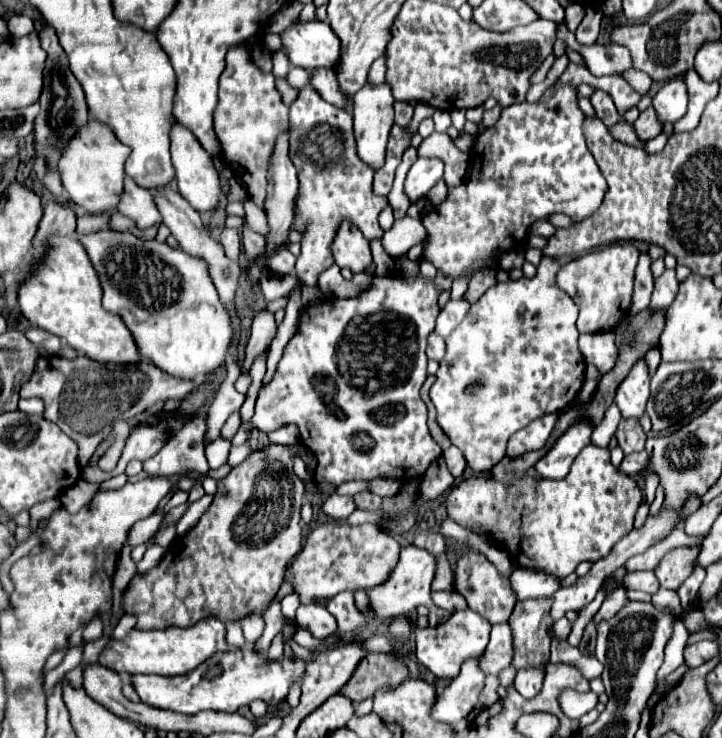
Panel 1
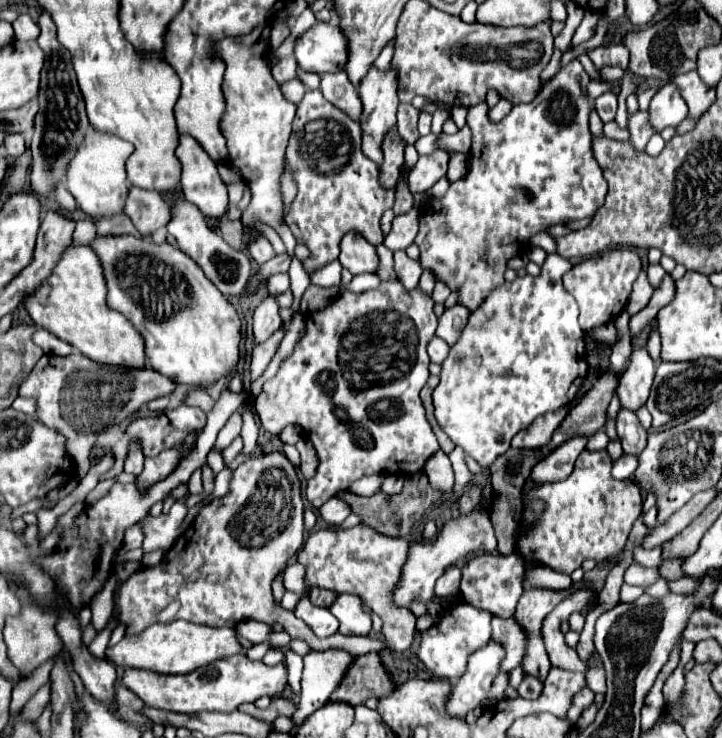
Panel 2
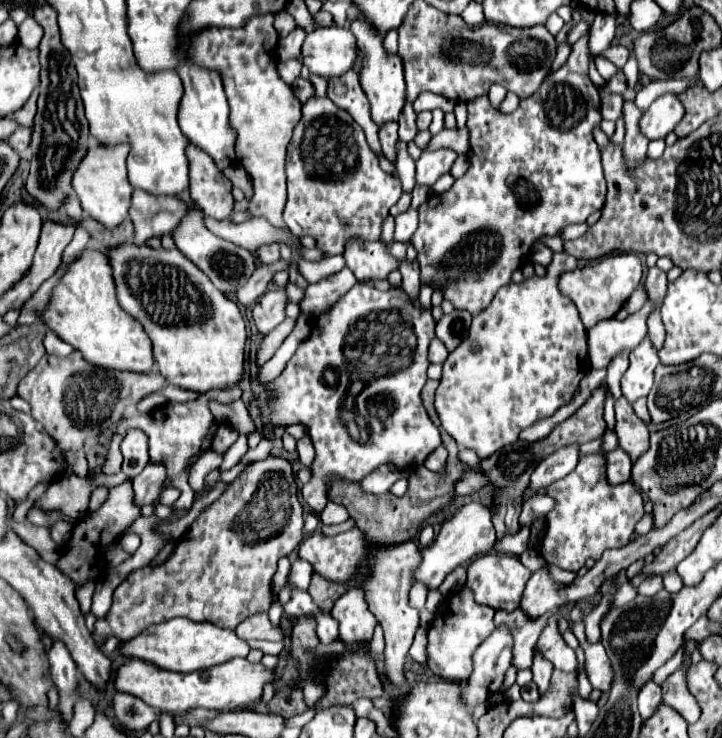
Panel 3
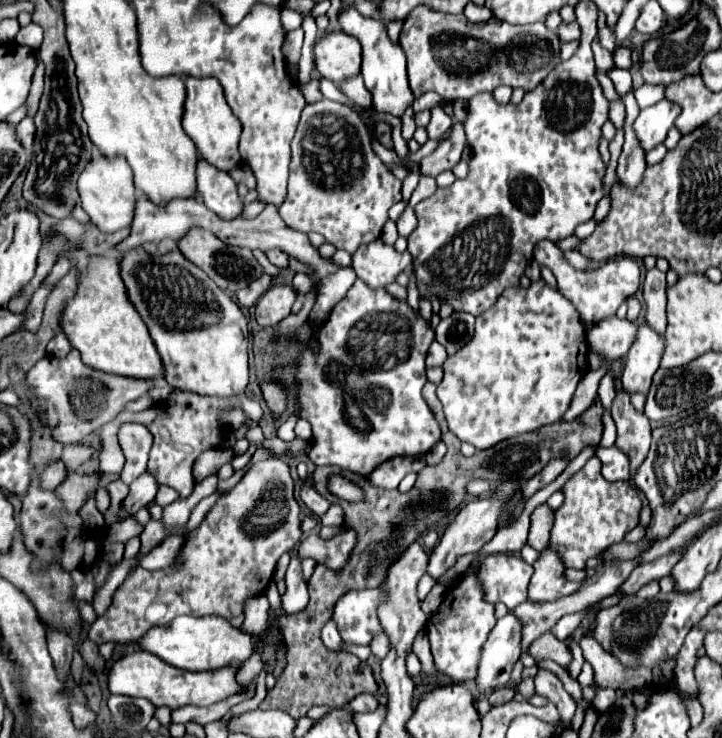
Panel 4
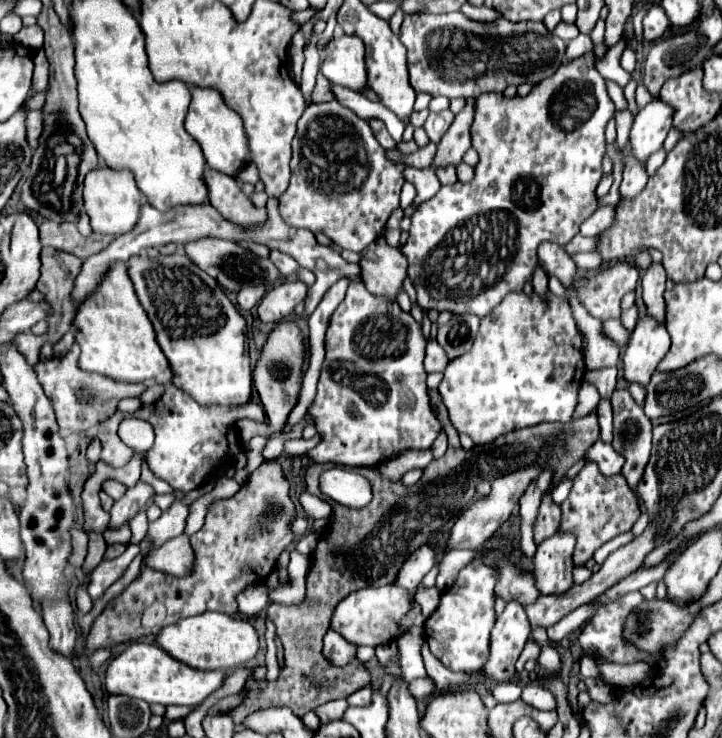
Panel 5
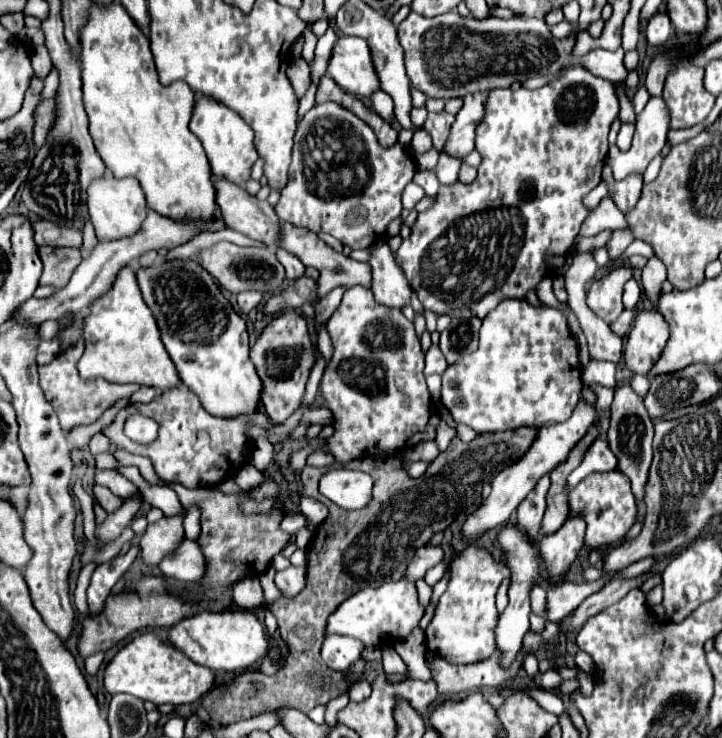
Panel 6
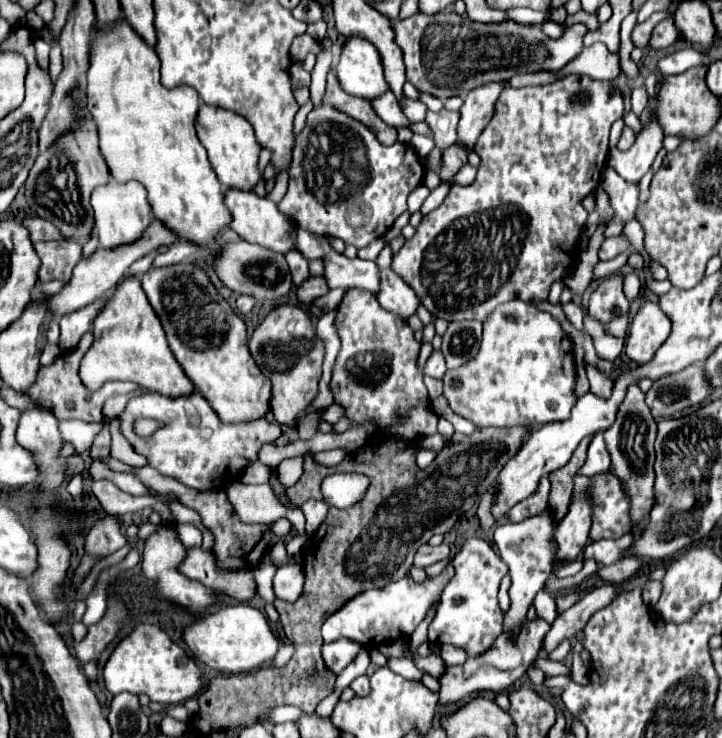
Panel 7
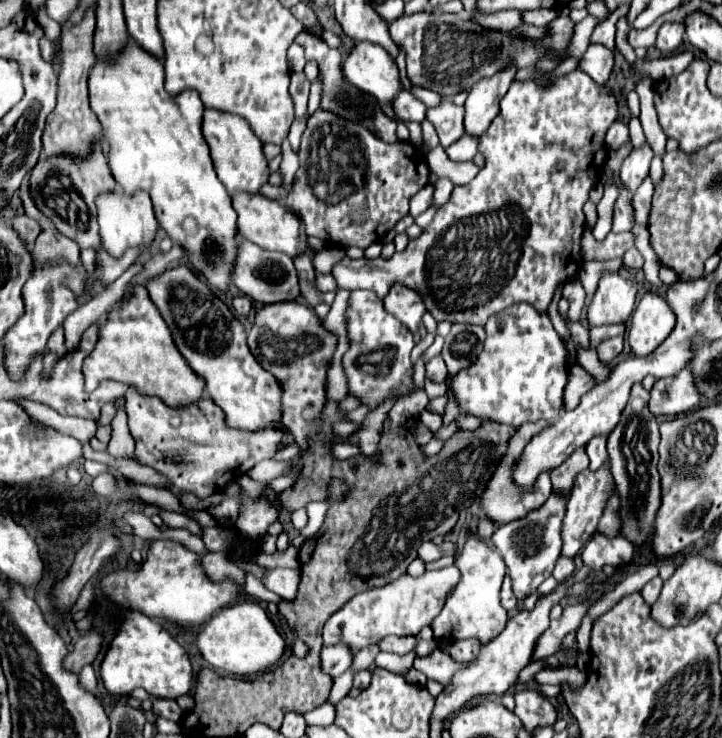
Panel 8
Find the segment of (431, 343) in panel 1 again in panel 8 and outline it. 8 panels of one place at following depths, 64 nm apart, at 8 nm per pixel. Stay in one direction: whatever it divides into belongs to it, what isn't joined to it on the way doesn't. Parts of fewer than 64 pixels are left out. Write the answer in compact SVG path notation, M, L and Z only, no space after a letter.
M434 356L428 364L426 364L426 376L432 380L432 382L444 382L446 376L448 376L448 370L446 370L446 364L440 356Z

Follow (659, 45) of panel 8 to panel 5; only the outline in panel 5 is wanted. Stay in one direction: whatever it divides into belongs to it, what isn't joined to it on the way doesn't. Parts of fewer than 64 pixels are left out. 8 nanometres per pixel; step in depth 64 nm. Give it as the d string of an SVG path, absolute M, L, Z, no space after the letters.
M654 2L654 4L648 8L646 16L642 18L644 38L646 38L646 40L656 40L656 38L660 38L660 36L666 32L666 28L668 28L668 26L670 26L668 16L664 14L662 6Z

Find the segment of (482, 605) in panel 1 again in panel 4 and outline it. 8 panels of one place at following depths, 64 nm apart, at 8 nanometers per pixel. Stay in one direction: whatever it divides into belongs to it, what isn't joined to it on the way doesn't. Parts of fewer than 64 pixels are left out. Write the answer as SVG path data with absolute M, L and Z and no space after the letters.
M492 554L476 566L476 578L484 586L484 600L490 604L506 604L514 610L526 600L526 588L532 566L512 554Z

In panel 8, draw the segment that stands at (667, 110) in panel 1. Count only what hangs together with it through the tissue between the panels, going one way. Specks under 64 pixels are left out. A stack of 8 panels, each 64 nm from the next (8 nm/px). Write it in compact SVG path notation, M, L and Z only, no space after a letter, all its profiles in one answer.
M644 142L638 148L632 148L632 152L622 160L620 166L620 180L630 192L636 192L640 182L648 176L650 162L654 158L654 150L648 142Z

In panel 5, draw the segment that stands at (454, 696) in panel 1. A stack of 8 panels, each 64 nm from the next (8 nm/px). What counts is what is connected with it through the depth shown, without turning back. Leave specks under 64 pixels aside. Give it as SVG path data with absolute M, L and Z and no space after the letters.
M508 602L502 616L498 616L490 634L488 662L482 666L492 682L508 682L514 678L514 664L530 638L530 624L522 604Z

